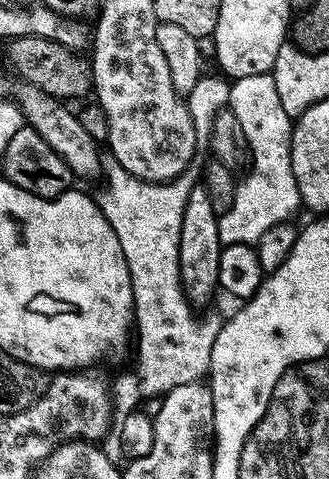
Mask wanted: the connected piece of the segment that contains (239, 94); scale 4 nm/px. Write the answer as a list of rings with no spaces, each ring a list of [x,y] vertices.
[[[273,74],[235,79],[230,83],[229,111],[236,113],[240,129],[244,129],[246,144],[250,147],[250,176],[234,188],[232,209],[218,216],[218,232],[224,245],[257,244],[277,223],[293,217],[300,211],[302,198],[292,173],[290,133],[292,120],[280,105]]]

